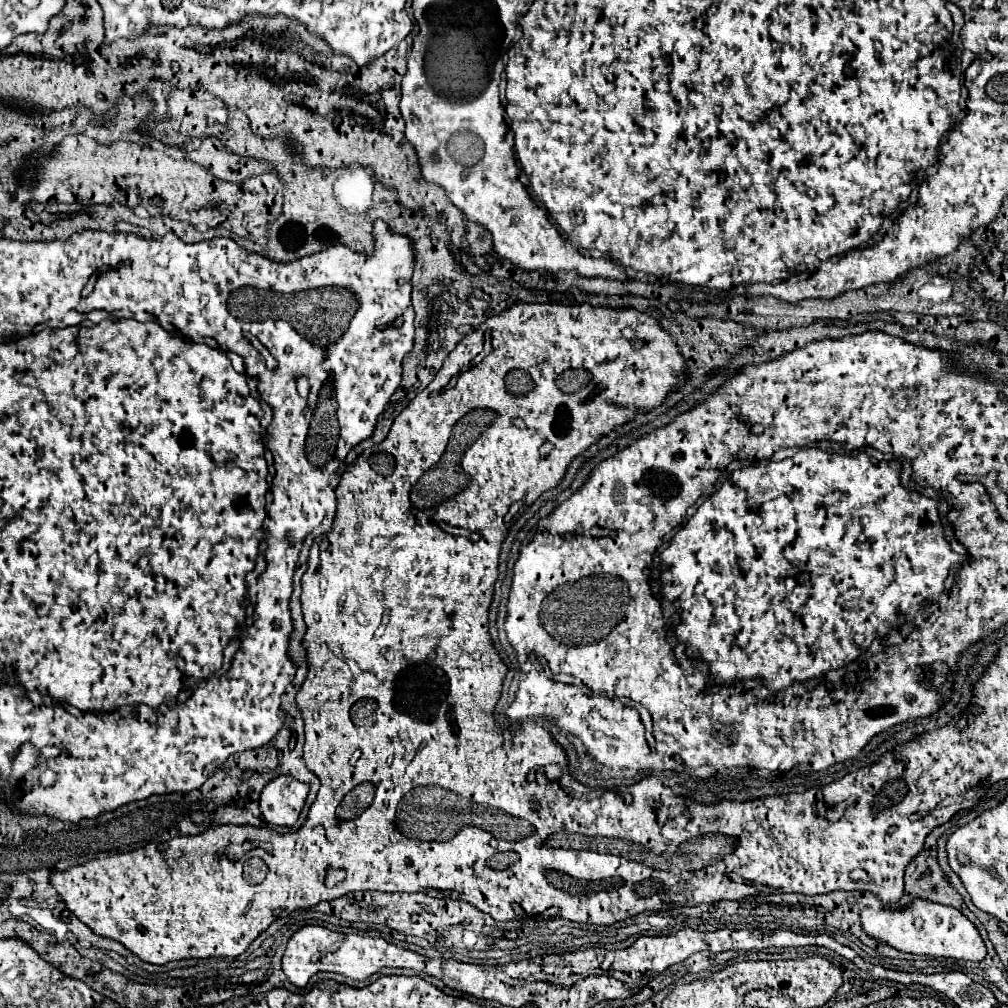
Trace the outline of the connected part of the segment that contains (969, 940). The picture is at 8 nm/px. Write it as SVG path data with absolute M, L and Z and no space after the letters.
M914 901L910 907L902 911L864 909L862 927L868 935L876 937L878 941L884 941L906 953L966 959L966 961L982 961L986 957L986 945L974 923L968 917L964 917L958 909L930 901Z

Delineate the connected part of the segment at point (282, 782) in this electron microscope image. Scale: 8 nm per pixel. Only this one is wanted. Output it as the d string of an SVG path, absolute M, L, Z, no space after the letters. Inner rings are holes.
M278 777L270 781L260 795L260 811L266 823L292 827L302 809L302 781L292 777Z

